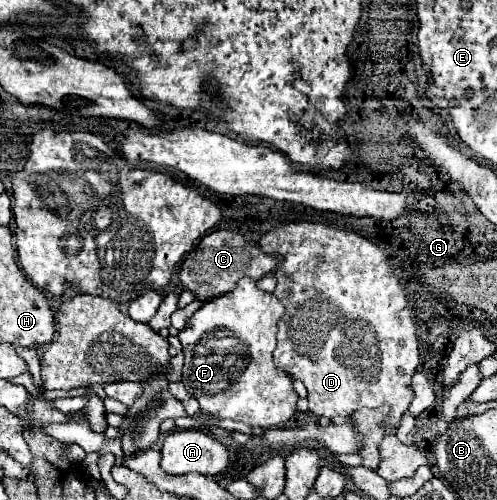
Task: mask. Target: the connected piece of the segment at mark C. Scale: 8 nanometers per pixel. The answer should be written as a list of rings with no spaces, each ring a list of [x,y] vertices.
[[[212,231],[182,261],[180,281],[186,289],[192,289],[196,297],[204,301],[204,299],[212,299],[212,295],[222,295],[224,291],[232,291],[240,275],[248,275],[250,279],[258,281],[266,273],[274,271],[278,263],[280,259],[276,255],[266,255],[264,251],[260,251],[260,247],[250,245],[248,241],[244,241],[240,235],[232,231]]]

